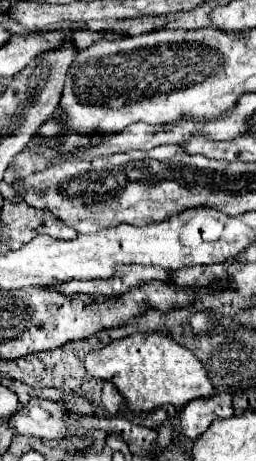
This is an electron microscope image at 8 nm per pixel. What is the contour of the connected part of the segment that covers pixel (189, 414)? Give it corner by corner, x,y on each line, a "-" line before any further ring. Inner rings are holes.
217,393
213,397
205,399
193,399
189,405
183,407
179,413
181,431
191,441
197,441
209,425
219,417
231,417
233,415
233,403
231,393

